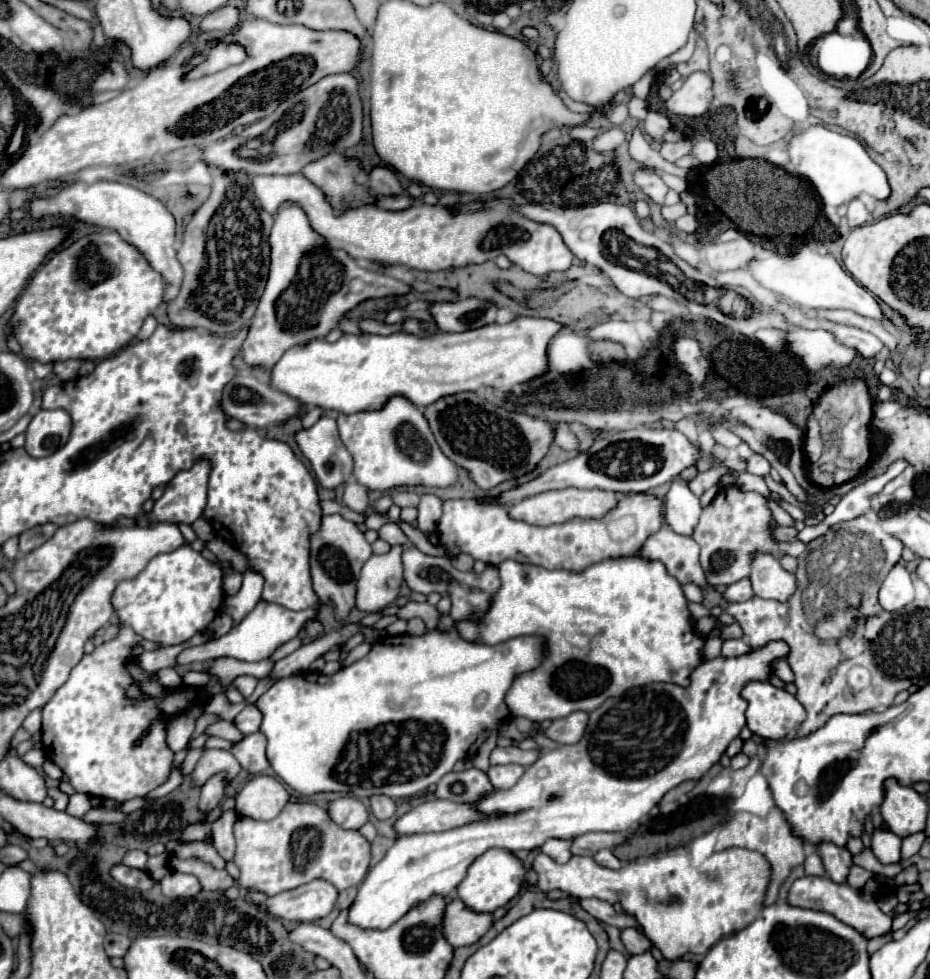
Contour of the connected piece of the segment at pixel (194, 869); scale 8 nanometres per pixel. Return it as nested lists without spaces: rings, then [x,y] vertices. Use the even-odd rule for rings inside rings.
[[[175,855],[169,857],[169,869],[177,873],[193,873],[205,891],[217,891],[235,885],[235,879],[227,873],[227,869],[213,869],[199,861],[181,861]]]

